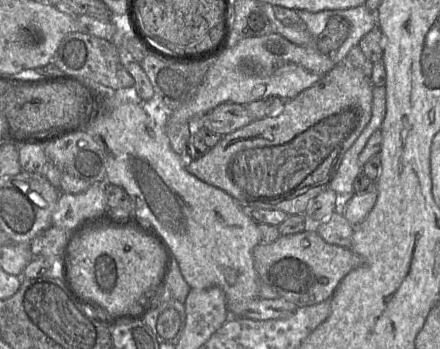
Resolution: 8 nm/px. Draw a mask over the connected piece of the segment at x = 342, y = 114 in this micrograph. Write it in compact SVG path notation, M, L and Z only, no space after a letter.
M344 62L337 64L333 70L331 70L322 79L312 85L309 89L301 92L294 98L287 100L283 108L275 115L270 115L260 120L253 120L250 124L230 134L222 136L221 140L214 147L210 148L209 151L201 158L195 160L186 160L185 168L189 173L201 181L217 187L229 194L246 210L270 209L283 211L287 215L304 214L311 202L322 191L329 188L330 183L336 174L345 153L353 145L353 143L357 140L364 128L369 123L372 111L372 91L373 85L371 80L367 78L361 71L347 66Z

